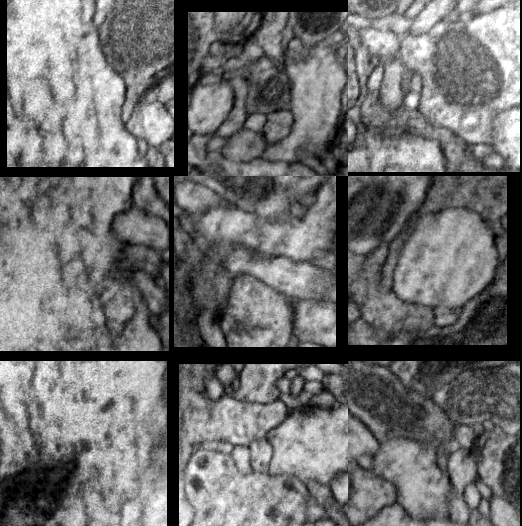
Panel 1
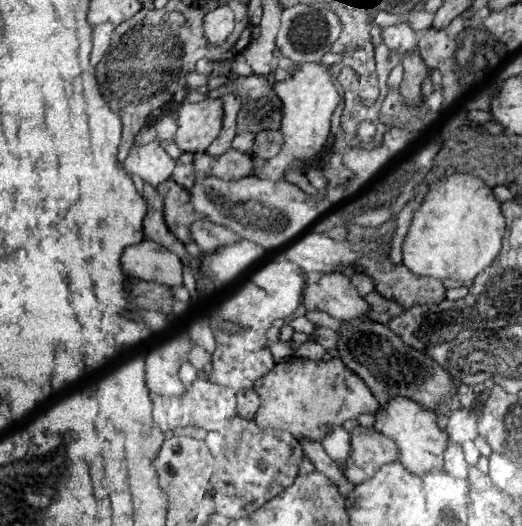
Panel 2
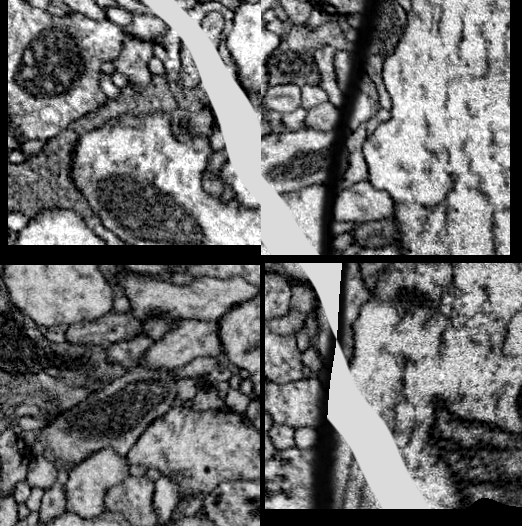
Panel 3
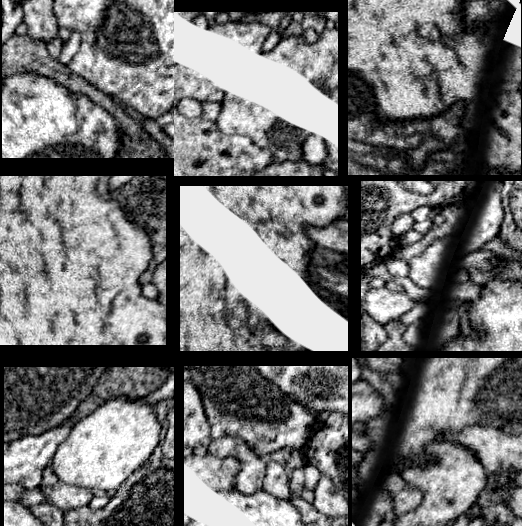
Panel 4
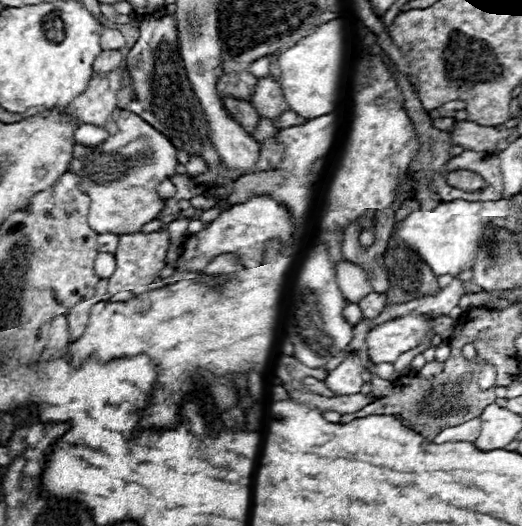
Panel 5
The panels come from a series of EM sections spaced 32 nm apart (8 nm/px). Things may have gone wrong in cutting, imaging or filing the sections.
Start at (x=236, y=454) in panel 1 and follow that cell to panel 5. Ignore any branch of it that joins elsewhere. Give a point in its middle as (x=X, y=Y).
(x=104, y=265)

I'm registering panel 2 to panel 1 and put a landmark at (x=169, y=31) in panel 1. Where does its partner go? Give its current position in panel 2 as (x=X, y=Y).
(x=164, y=69)

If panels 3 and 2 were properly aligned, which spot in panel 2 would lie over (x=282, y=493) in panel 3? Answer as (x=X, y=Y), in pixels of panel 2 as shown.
(x=249, y=461)

